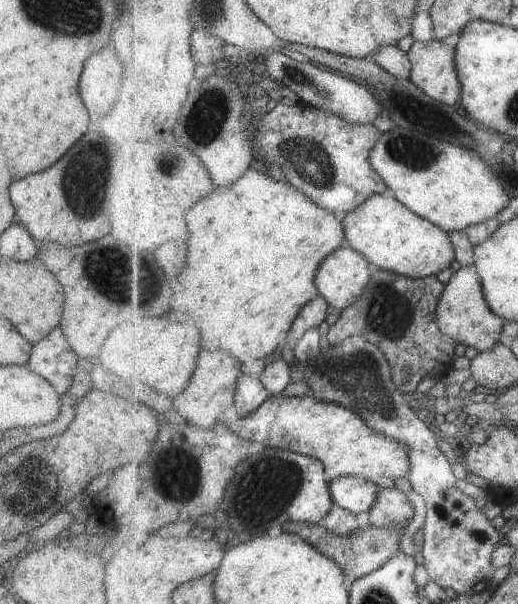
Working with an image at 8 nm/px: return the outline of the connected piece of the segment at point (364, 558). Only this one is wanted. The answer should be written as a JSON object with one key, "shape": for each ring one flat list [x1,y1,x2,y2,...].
{"shape":[[288,521,284,525,284,532,300,534,306,541,312,542,322,553,330,556,345,571,347,585,350,587,357,579,376,571,384,565,395,553,400,552,398,543,404,528,379,528,366,525,360,532,343,536,332,533,322,524]]}

